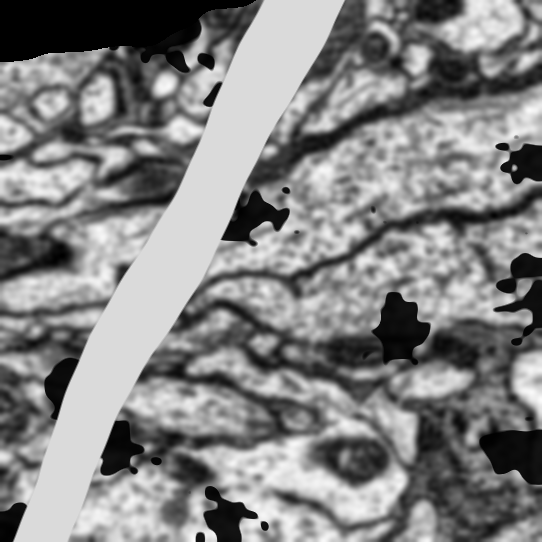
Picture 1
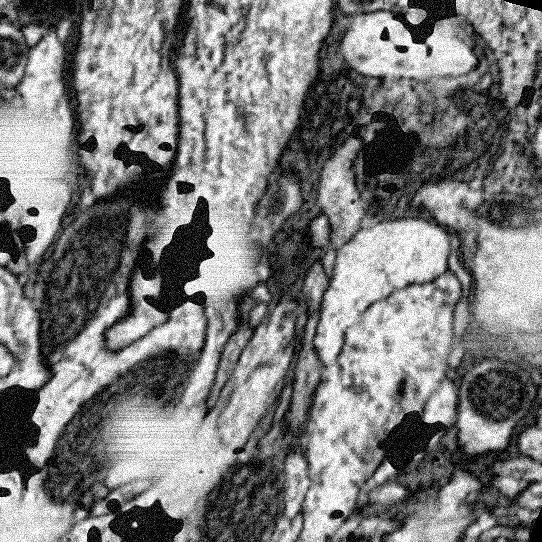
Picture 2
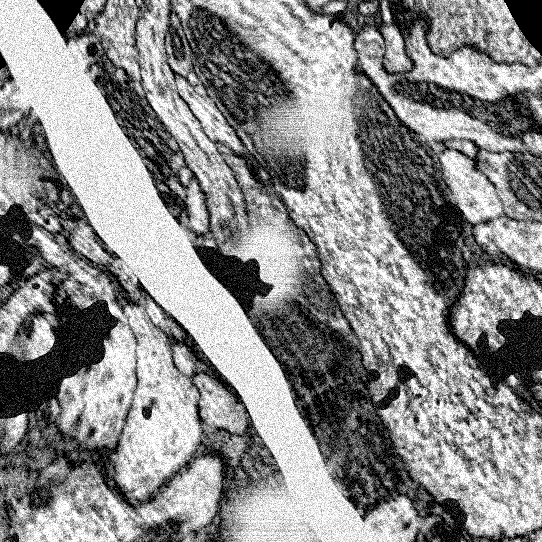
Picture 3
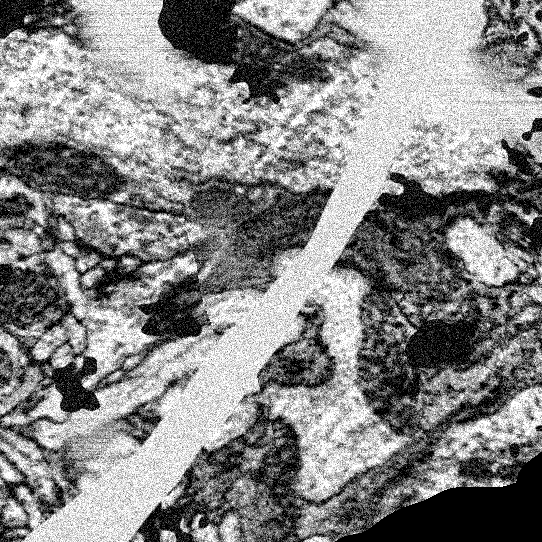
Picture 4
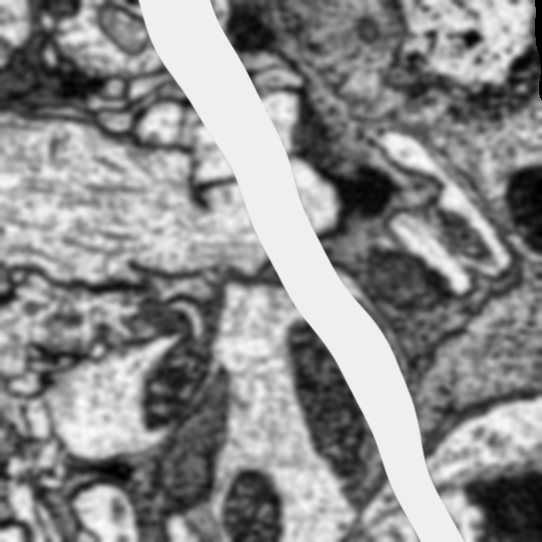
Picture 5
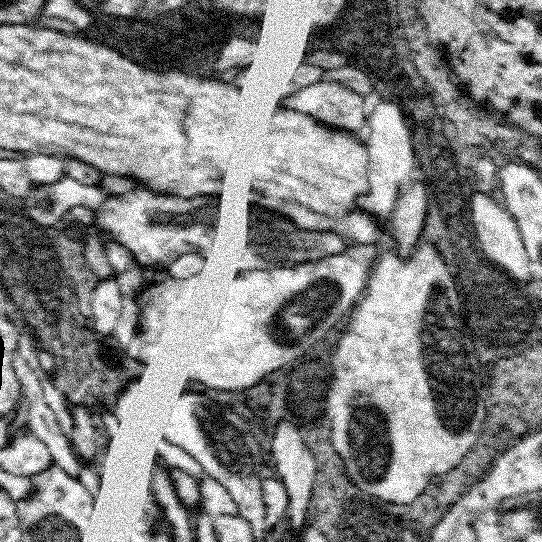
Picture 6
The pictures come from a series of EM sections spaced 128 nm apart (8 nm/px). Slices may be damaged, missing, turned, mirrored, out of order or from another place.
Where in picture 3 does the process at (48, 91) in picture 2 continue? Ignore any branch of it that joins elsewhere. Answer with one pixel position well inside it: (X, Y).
(538, 246)

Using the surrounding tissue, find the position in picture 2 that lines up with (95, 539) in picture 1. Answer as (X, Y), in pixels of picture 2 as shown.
(367, 490)

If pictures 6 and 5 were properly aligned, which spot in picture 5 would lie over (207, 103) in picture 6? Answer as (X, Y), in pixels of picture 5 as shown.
(71, 148)

